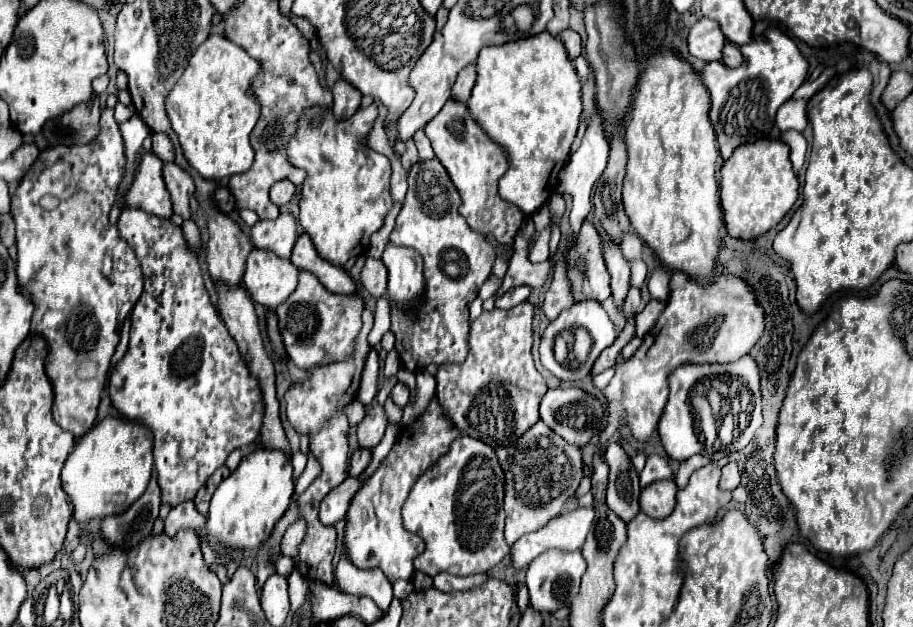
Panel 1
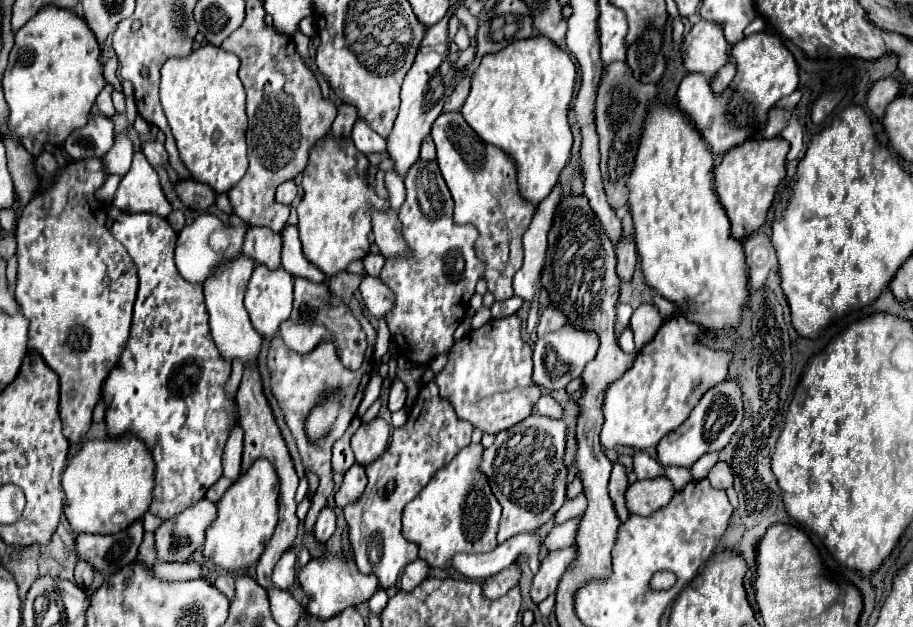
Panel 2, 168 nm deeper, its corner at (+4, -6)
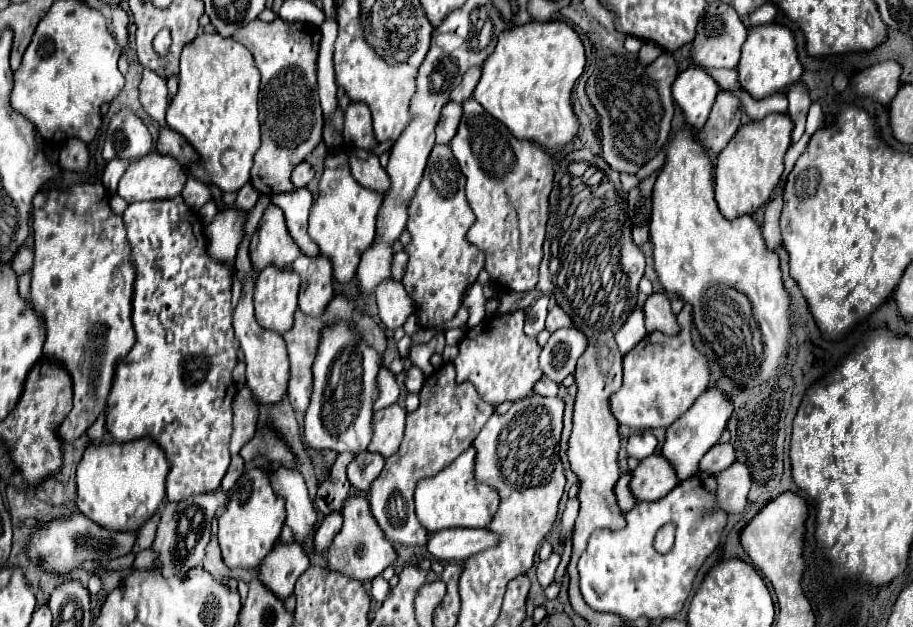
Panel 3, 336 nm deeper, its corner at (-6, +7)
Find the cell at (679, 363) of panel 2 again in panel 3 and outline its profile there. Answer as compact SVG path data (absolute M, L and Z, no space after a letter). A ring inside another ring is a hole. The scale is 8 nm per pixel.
M685 303L677 315L677 323L681 327L677 335L665 335L661 331L645 335L645 339L623 357L623 387L611 397L613 417L619 425L631 429L669 427L709 389L711 369L707 357L693 345L693 315L689 303Z

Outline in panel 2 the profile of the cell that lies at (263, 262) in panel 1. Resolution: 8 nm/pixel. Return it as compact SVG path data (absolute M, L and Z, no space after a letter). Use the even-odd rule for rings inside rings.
M257 266L253 270L253 276L245 288L245 308L251 316L253 328L263 336L263 338L273 338L281 326L283 320L287 320L291 316L291 308L293 308L293 276L283 270L269 270L267 266Z

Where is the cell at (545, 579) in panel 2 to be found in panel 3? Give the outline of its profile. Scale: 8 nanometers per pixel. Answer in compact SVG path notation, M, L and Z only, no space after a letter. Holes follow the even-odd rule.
M553 553L547 561L541 561L541 563L537 565L537 579L539 579L539 583L541 583L543 587L547 587L547 585L551 585L551 583L553 583L559 561L561 561L561 555Z

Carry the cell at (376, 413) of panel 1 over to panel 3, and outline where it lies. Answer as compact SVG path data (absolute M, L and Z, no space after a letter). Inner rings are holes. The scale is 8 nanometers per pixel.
M399 405L373 413L373 439L369 443L371 453L389 457L397 451L405 431L405 415L407 411Z

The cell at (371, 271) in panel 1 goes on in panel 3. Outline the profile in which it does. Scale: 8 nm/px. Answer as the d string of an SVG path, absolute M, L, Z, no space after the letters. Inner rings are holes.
M385 279L383 283L377 285L375 297L377 297L377 305L379 305L379 317L381 317L383 325L389 329L403 327L405 321L409 319L409 315L415 311L415 305L409 299L401 281Z

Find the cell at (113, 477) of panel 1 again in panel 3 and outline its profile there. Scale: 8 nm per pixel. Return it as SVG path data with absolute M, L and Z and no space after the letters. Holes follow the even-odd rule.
M155 439L89 445L77 465L77 509L111 531L137 531L163 503L169 463Z

